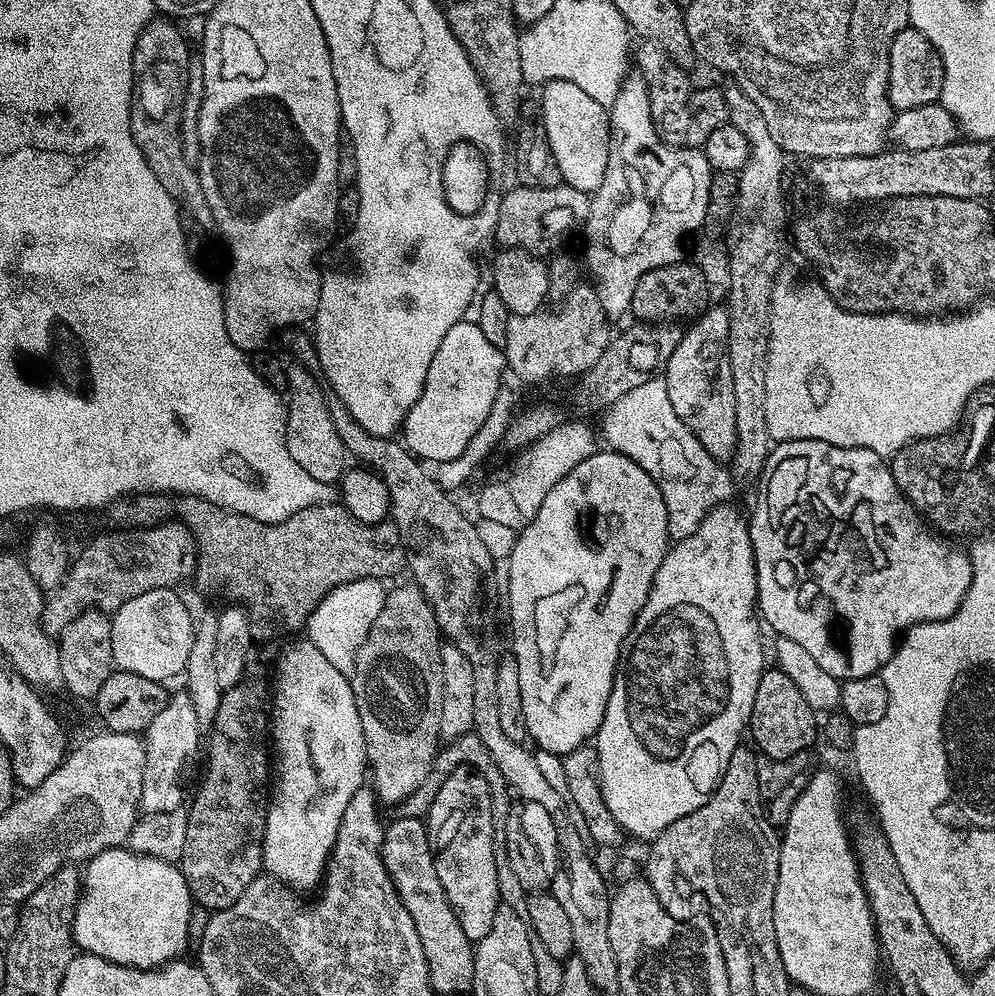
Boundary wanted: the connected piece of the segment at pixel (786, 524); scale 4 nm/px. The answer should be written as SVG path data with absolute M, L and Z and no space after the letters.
M782 440L768 453L759 488L760 497L756 500L756 509L752 516L750 512L748 520L748 533L756 563L756 603L759 615L767 627L769 624L777 632L777 637L798 642L798 646L804 647L814 658L814 662L818 662L818 666L826 670L826 674L834 674L838 681L877 675L896 653L901 633L913 628L915 624L929 624L935 620L950 618L956 613L954 606L960 604L960 595L965 590L972 590L969 581L971 562L967 551L960 549L959 552L958 549L951 548L943 535L937 534L925 523L920 513L900 492L885 457L879 456L874 450L834 446L821 440Z

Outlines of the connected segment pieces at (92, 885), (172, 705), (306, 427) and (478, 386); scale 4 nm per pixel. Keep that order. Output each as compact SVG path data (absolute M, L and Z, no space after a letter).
M124 846L111 848L83 865L72 939L81 953L127 968L155 970L183 957L192 908L186 878L173 861L138 856Z
M187 691L173 695L168 705L158 713L158 718L149 722L146 735L143 737L146 750L146 766L144 767L144 781L142 782L142 798L140 811L144 814L158 814L168 811L173 803L172 795L176 792L176 783L184 772L184 763L192 752L192 747L199 738L202 726L198 722L198 714L194 714L192 699Z
M303 366L288 368L288 387L286 389L286 450L290 450L290 458L310 478L323 484L335 485L346 471L346 450L342 446L342 438L338 438L338 430L334 430L334 418L330 418L328 396L321 381L315 380L313 373Z
M459 320L450 326L434 358L430 358L430 370L426 370L422 394L404 419L404 447L424 462L458 458L489 417L490 406L500 392L503 376L506 376L503 351L490 343L477 323Z

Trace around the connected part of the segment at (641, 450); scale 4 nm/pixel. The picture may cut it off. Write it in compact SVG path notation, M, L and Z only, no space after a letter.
M653 376L608 406L604 414L604 438L611 451L638 462L654 478L666 503L669 539L675 542L689 537L710 509L730 498L734 481L731 471L704 446L700 452L672 452L673 410L664 378Z

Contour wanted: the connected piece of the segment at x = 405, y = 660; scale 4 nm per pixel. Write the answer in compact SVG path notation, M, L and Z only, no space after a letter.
M409 586L409 588L396 588L387 593L384 598L382 611L379 612L378 618L374 618L374 626L370 626L370 634L366 634L366 642L356 655L356 665L350 677L352 681L352 693L354 702L358 706L358 718L362 722L362 734L366 742L366 754L368 755L368 768L370 769L370 787L376 791L376 799L381 805L397 806L407 800L420 786L428 779L431 772L432 763L436 758L440 739L440 723L442 722L442 658L440 650L442 647L442 633L434 610L430 602L420 593L419 588Z

